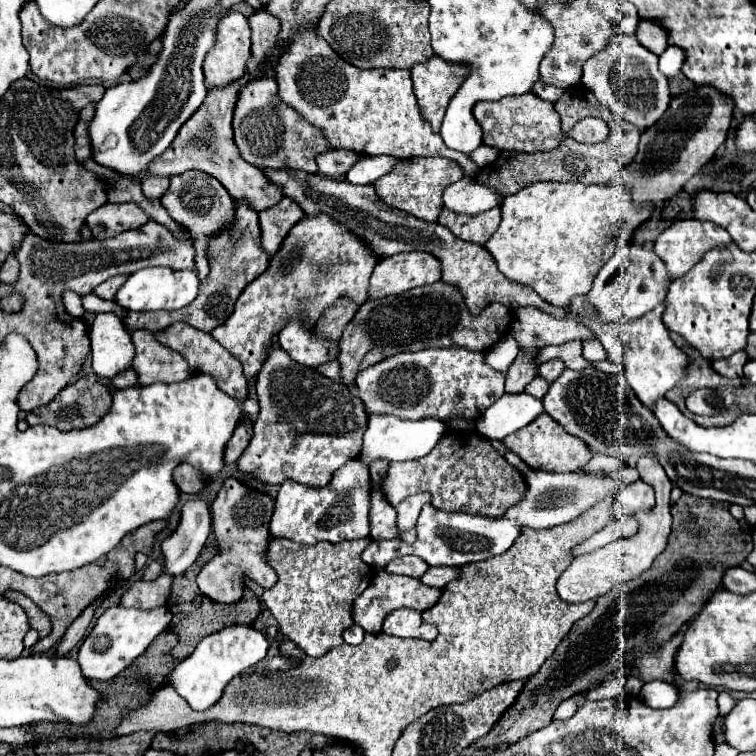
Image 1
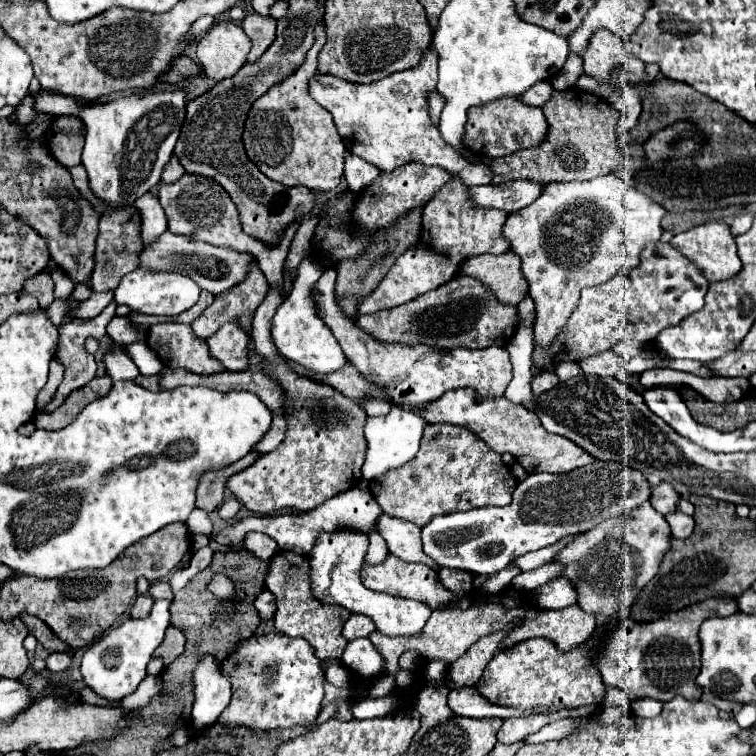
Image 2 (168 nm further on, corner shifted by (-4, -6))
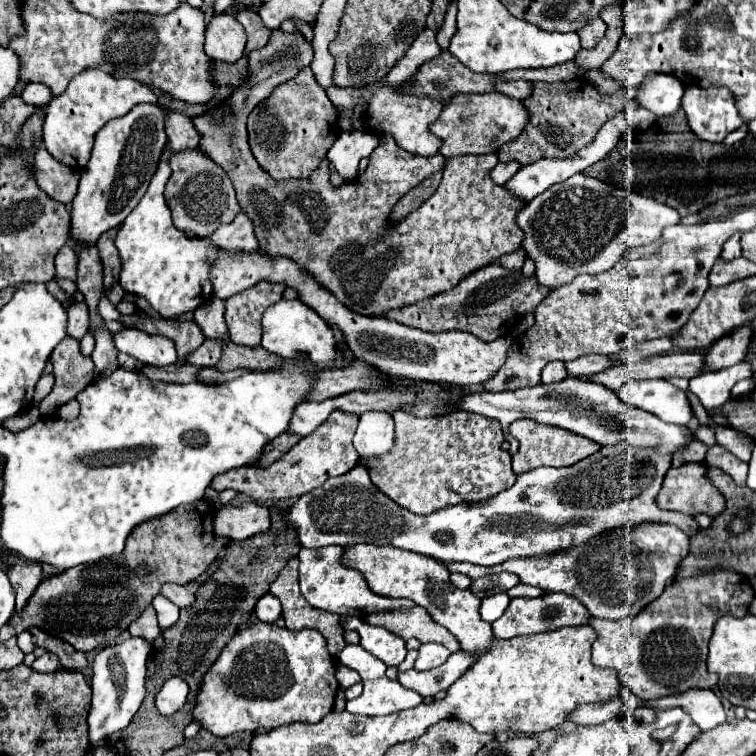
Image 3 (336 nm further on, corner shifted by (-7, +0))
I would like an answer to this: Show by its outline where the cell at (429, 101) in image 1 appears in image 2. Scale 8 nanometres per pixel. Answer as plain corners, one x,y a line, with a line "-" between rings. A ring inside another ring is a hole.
431,92
427,100
429,100
429,106
431,106
431,118
433,118
435,124
439,124
439,114
441,114
445,100
441,100
441,96
437,96
437,92

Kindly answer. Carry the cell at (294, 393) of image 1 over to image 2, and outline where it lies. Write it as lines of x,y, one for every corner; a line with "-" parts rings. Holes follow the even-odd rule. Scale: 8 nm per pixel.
271,288
255,312
251,340
261,356
269,356
269,360
273,360
273,356
277,356
277,360
281,358
281,364
273,364
265,368
265,372
273,372
273,376
289,388
289,412
283,412
289,416
289,428
281,448
261,456
257,464
227,480
227,488
239,498
239,502
247,510
261,514
271,514
281,508
297,508
301,512
315,508
333,494
357,486
361,482
361,466
365,460
363,426
367,414
361,406
353,404
353,400
345,400
345,396
333,392
327,384
313,384
313,380
301,380
301,376
289,372
289,368
285,368
285,358
273,346
269,324
281,302
281,294

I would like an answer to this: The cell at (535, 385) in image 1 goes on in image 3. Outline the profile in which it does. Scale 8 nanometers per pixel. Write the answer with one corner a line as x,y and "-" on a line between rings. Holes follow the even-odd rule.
548,362
542,370
542,382
544,384
552,384
552,382
560,382
562,378
566,378
566,368
564,362

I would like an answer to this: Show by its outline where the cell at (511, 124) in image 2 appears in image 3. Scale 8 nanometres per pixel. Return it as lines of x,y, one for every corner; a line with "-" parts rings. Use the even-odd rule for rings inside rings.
500,92
492,94
458,94
444,104
440,118
432,124
432,132
444,140
440,154
444,158
460,156
460,154
492,154
498,148
522,134
528,124
528,110
520,100
512,100
-
466,148
476,148
474,152
466,152

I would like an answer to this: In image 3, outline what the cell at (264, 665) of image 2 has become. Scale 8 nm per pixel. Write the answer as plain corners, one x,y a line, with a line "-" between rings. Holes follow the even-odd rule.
256,622
246,630
236,632
236,636
224,646
214,666
208,670
202,690
198,694
198,704
194,708
194,720
200,720
206,730
216,736
228,736
236,732
262,732
274,730
292,722
320,722
334,704
338,692
338,682
334,676
334,656
330,658
326,650
326,640
318,630
290,632
276,624

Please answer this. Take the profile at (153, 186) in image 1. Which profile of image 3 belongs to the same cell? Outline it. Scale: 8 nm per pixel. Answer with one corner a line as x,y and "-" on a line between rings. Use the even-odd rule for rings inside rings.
170,110
168,120
166,120
166,128
168,128
168,132
166,132
168,134
168,146
174,154
180,150
194,150
198,146
200,136
194,130
188,116
182,116
182,114

